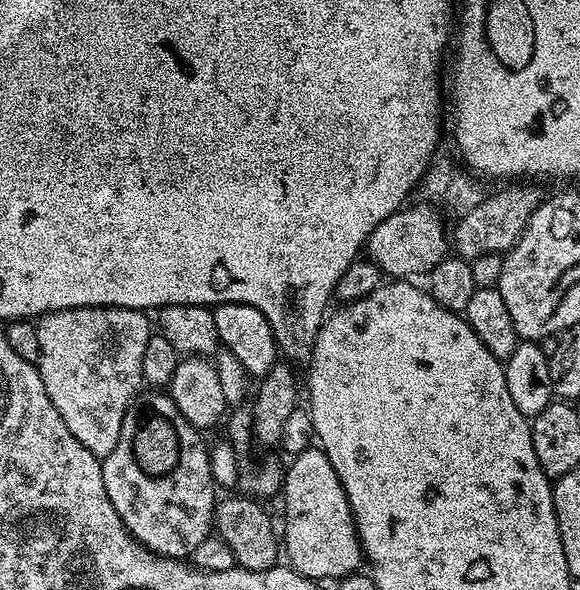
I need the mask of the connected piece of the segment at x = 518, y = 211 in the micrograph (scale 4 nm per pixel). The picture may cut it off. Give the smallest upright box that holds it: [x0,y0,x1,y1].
[452,183,544,262]

